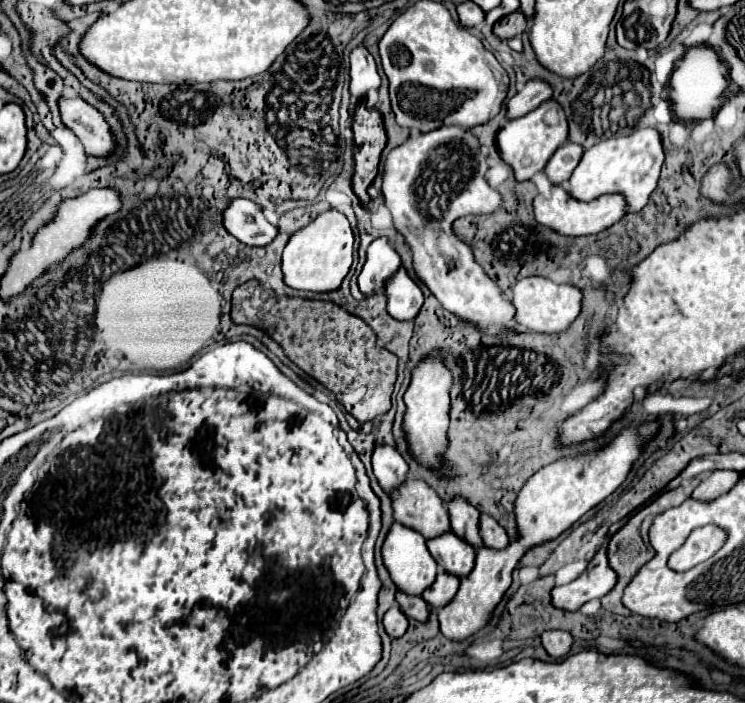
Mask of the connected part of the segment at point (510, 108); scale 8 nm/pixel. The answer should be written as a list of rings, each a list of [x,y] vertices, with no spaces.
[[[543,79],[527,81],[525,87],[507,103],[507,117],[515,119],[515,117],[521,117],[521,115],[533,111],[545,99],[549,99],[551,91],[553,89],[549,89],[549,83],[545,83]]]

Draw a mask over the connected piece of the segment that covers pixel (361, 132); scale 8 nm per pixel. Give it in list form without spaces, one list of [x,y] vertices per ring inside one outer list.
[[[361,103],[355,111],[353,119],[353,133],[355,133],[355,173],[353,173],[353,191],[359,197],[361,205],[369,205],[371,195],[367,189],[371,187],[375,175],[381,151],[387,143],[383,117],[375,109],[365,109],[365,103]]]

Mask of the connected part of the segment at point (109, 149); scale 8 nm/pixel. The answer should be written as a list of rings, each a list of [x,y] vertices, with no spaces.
[[[81,97],[59,99],[63,123],[81,139],[85,151],[95,157],[109,157],[117,149],[111,125],[99,109],[89,105]]]

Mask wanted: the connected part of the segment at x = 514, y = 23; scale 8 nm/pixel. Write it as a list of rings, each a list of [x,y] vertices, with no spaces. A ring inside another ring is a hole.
[[[515,11],[503,19],[499,19],[493,25],[493,33],[499,39],[513,39],[517,35],[523,35],[523,31],[527,29],[527,19],[523,17],[521,11]]]

